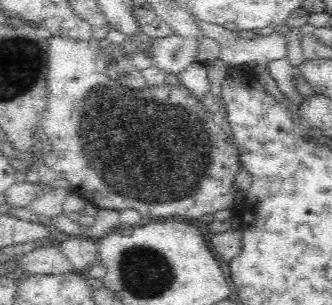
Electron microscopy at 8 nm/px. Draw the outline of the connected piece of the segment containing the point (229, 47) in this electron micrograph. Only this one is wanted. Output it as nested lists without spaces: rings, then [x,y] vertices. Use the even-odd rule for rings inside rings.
[[[198,21],[197,24],[206,37],[219,42],[222,47],[219,58],[228,67],[244,65],[244,62],[253,60],[260,72],[257,79],[270,90],[276,88],[276,82],[268,72],[268,62],[287,57],[286,36],[273,32],[270,35],[258,35],[246,39],[240,38],[234,31],[227,30],[220,24],[202,21]]]

